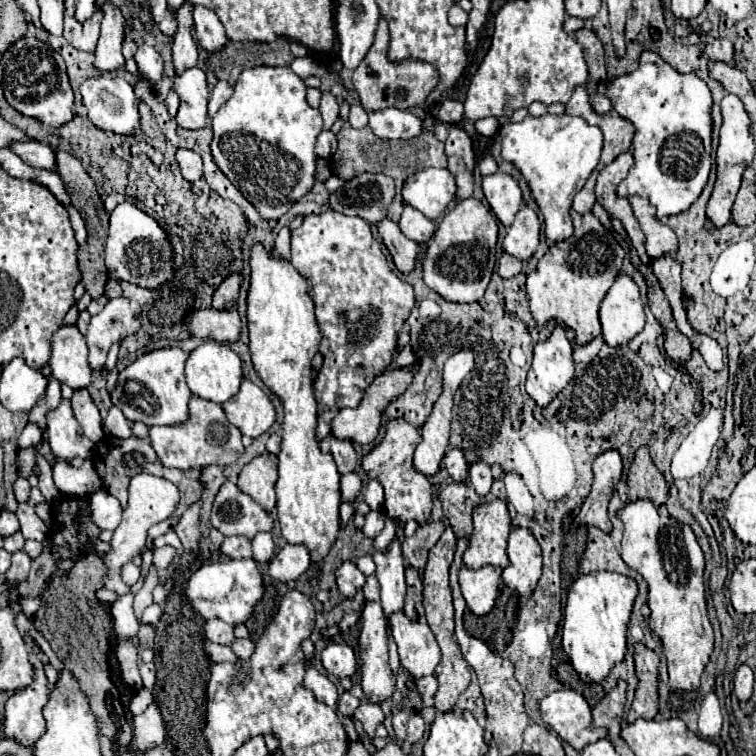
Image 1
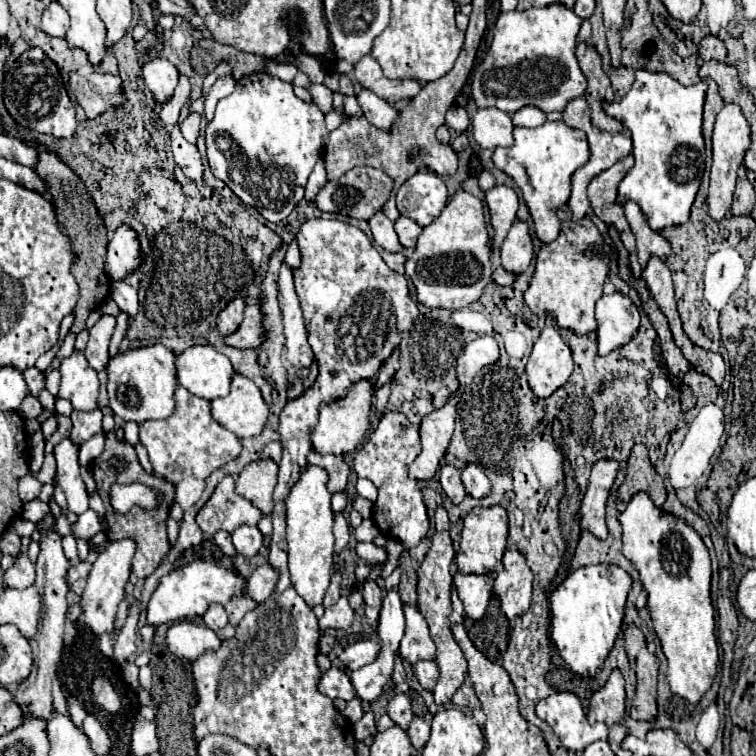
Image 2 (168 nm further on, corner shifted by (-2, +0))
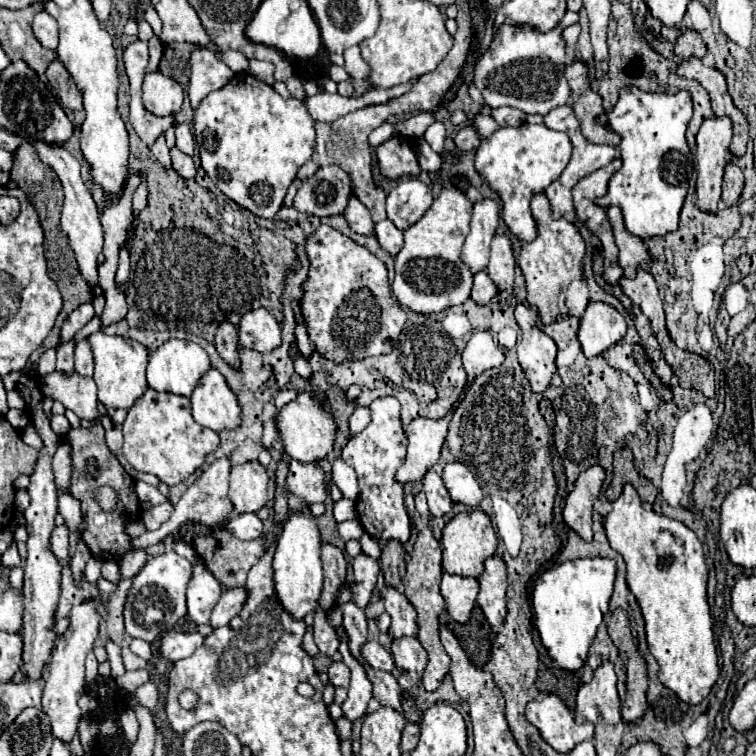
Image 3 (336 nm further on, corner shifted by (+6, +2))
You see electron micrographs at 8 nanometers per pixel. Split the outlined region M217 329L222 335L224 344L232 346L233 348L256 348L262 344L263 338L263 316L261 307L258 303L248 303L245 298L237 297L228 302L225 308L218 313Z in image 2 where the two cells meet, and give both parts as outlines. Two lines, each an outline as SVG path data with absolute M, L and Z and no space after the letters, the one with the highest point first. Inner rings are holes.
M237 297L228 302L225 308L218 313L217 329L221 335L227 336L240 326L246 305L248 302L245 298Z
M251 303L245 306L244 318L235 332L228 334L227 336L222 335L224 344L232 346L233 348L256 348L262 344L263 338L263 316L261 307L258 303Z

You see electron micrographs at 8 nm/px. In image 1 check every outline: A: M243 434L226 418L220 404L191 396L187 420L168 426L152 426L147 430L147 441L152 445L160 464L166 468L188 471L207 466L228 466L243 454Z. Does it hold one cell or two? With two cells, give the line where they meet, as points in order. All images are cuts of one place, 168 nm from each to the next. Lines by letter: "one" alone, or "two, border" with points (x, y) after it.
A: one

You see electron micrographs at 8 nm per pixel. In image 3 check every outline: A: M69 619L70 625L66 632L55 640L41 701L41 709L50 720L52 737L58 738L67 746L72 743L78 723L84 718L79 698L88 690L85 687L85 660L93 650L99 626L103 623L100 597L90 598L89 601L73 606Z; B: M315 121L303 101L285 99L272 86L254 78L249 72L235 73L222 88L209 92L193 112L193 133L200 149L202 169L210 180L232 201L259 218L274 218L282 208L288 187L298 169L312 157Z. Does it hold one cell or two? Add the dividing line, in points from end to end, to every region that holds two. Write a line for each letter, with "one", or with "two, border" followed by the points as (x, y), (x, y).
A: one
B: one

